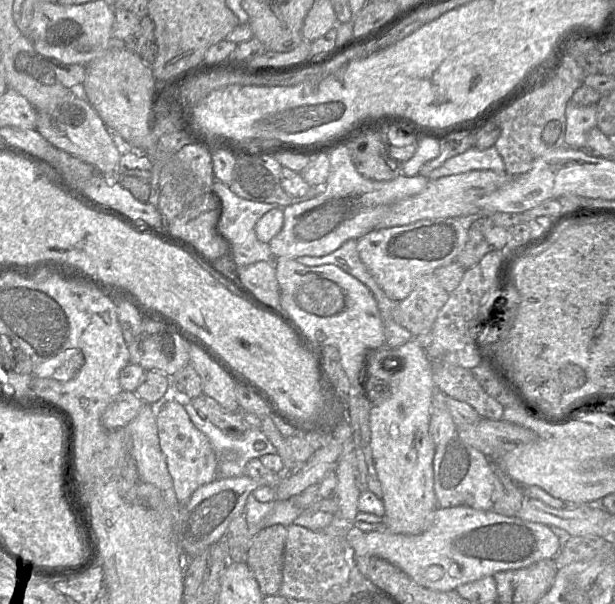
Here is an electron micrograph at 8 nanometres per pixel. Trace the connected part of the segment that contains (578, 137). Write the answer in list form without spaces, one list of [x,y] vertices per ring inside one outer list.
[[[570,100],[565,108],[564,146],[585,149],[586,135],[596,125],[596,104],[578,106]]]

